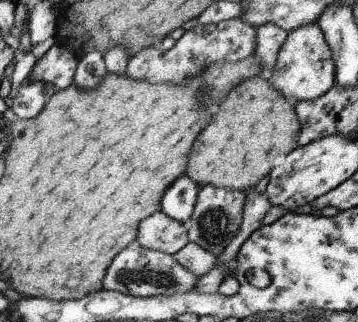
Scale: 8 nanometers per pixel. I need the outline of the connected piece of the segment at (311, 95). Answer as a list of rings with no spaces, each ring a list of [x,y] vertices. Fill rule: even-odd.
[[[307,23],[288,32],[277,54],[277,65],[273,73],[267,73],[265,77],[271,87],[275,87],[293,105],[299,101],[313,101],[327,93],[336,83],[335,61],[319,23]]]

